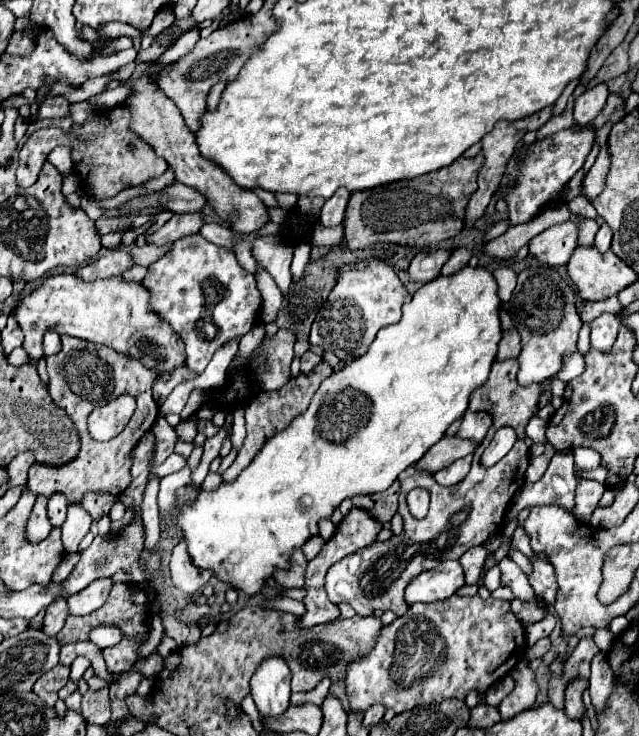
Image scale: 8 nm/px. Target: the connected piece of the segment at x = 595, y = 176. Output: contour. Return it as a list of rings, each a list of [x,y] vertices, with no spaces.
[[[603,147],[595,159],[595,165],[589,169],[589,173],[585,175],[583,179],[583,185],[581,185],[581,197],[593,201],[603,189],[605,189],[605,179],[607,179],[607,173],[609,173],[609,167],[611,167],[611,155],[609,151]]]

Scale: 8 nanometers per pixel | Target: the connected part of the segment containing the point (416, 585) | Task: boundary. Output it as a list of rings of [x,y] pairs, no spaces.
[[[441,561],[435,569],[415,575],[405,587],[405,603],[433,603],[451,597],[463,585],[463,567],[459,561]]]

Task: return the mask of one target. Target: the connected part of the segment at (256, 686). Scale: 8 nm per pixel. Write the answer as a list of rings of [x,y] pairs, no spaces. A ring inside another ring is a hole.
[[[281,657],[265,659],[251,677],[251,695],[261,719],[279,717],[289,707],[291,673]]]

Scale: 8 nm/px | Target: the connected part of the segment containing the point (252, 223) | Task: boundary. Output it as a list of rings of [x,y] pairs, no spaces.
[[[149,75],[141,77],[135,81],[135,87],[131,89],[133,97],[127,101],[129,107],[133,107],[133,131],[139,133],[139,137],[143,137],[145,141],[149,141],[149,145],[153,145],[155,153],[159,157],[163,157],[169,167],[175,171],[175,179],[183,185],[195,187],[199,193],[203,193],[207,197],[207,201],[215,207],[215,211],[231,221],[231,227],[239,233],[251,233],[263,227],[263,223],[267,221],[267,209],[263,205],[263,201],[253,193],[253,191],[245,191],[239,189],[237,185],[233,185],[233,179],[229,179],[229,175],[211,159],[205,159],[199,151],[199,145],[195,141],[195,135],[187,129],[181,111],[177,109],[177,105],[165,97],[165,93],[159,91],[159,87],[151,85]]]

